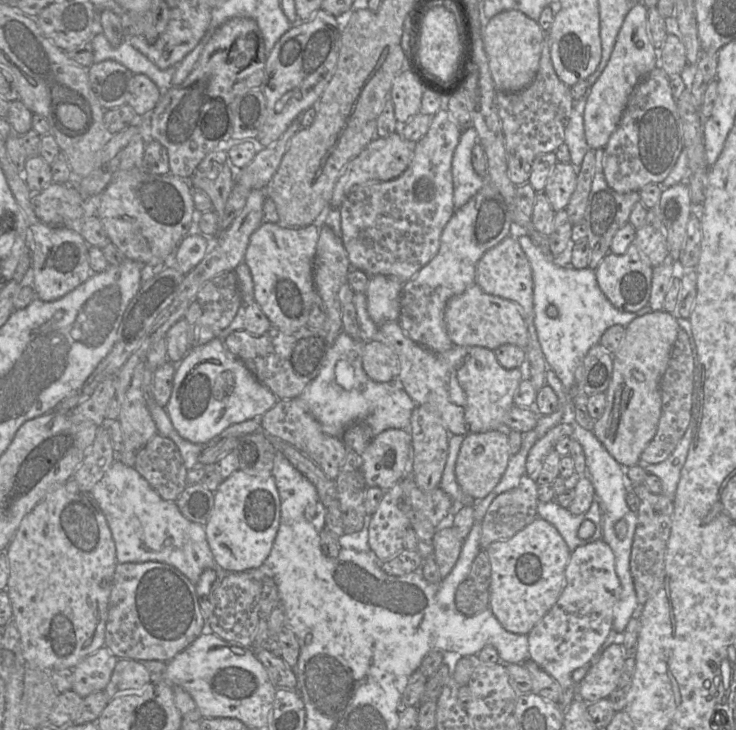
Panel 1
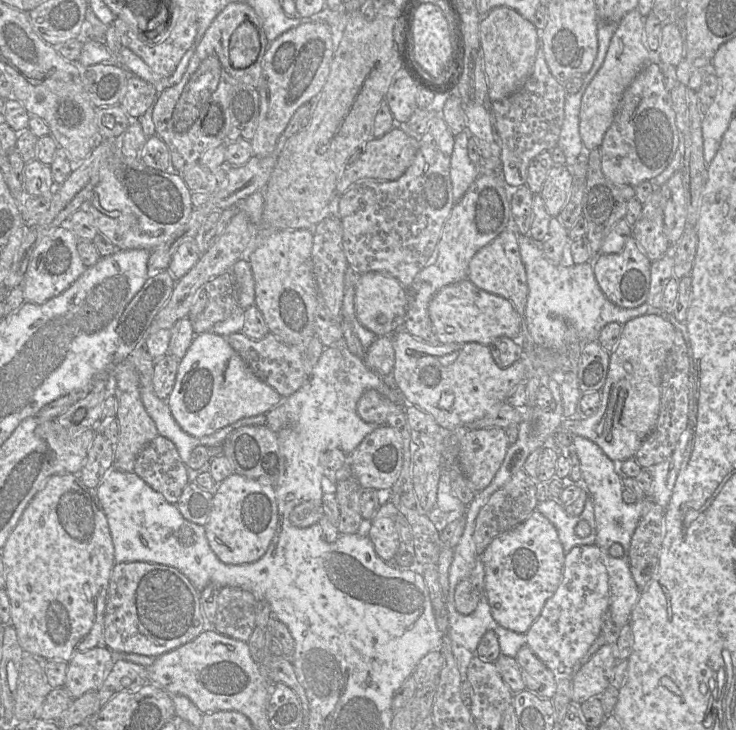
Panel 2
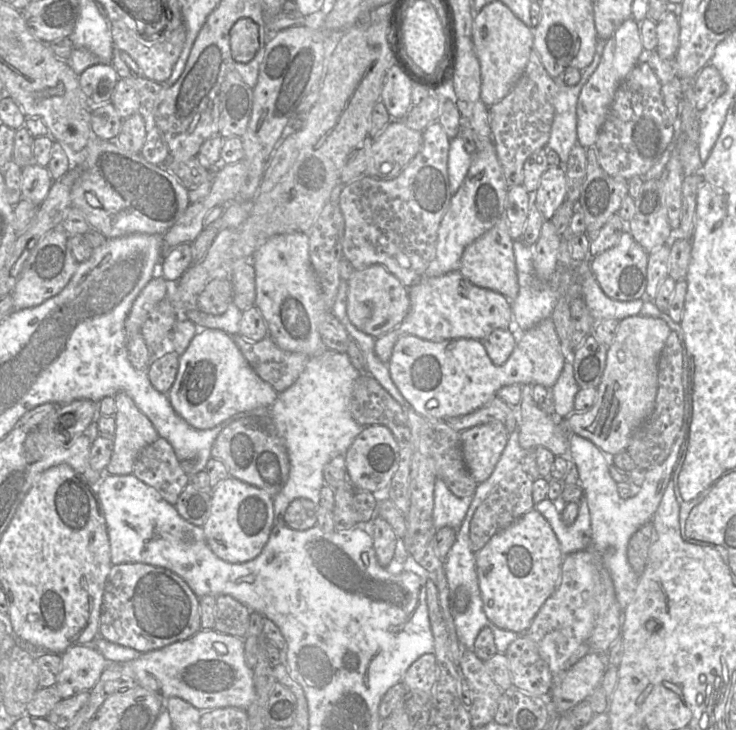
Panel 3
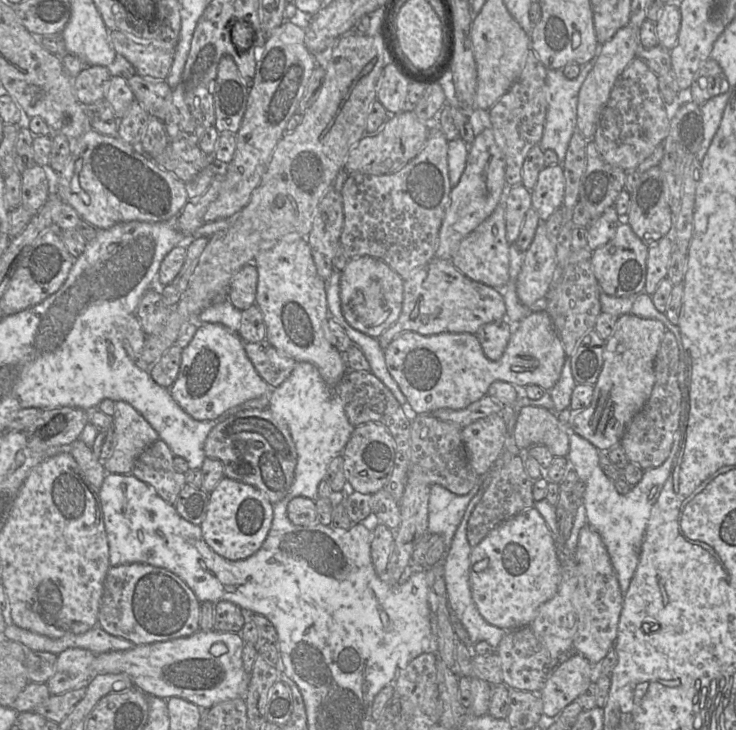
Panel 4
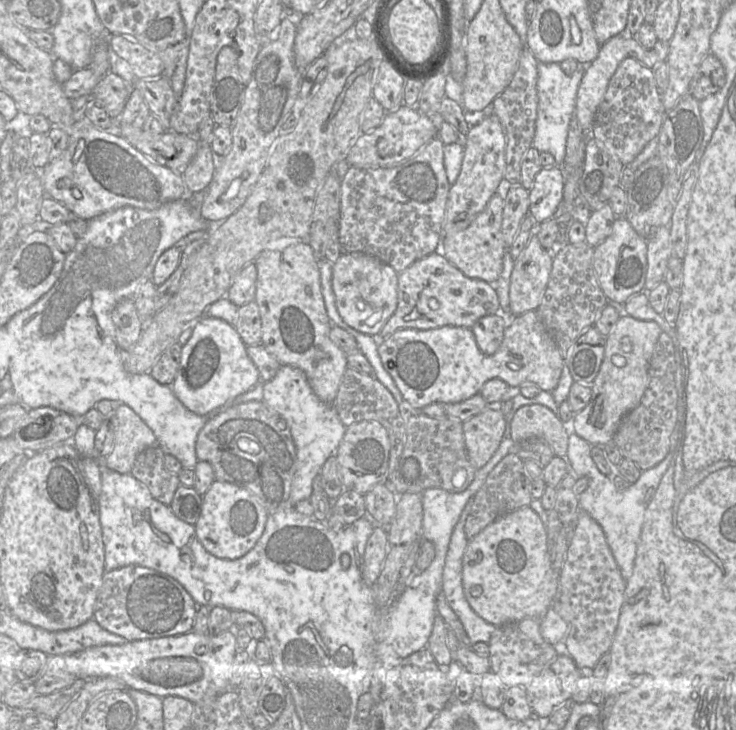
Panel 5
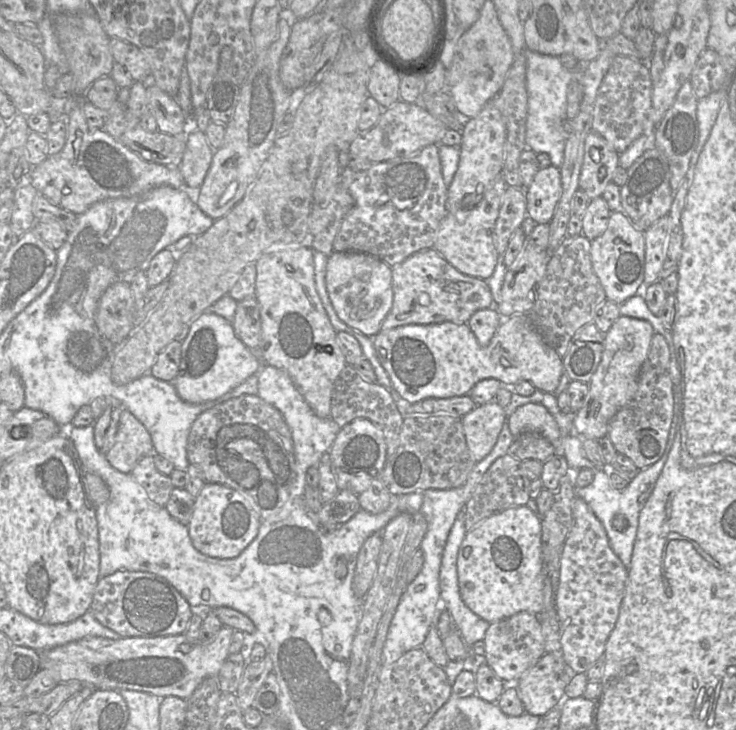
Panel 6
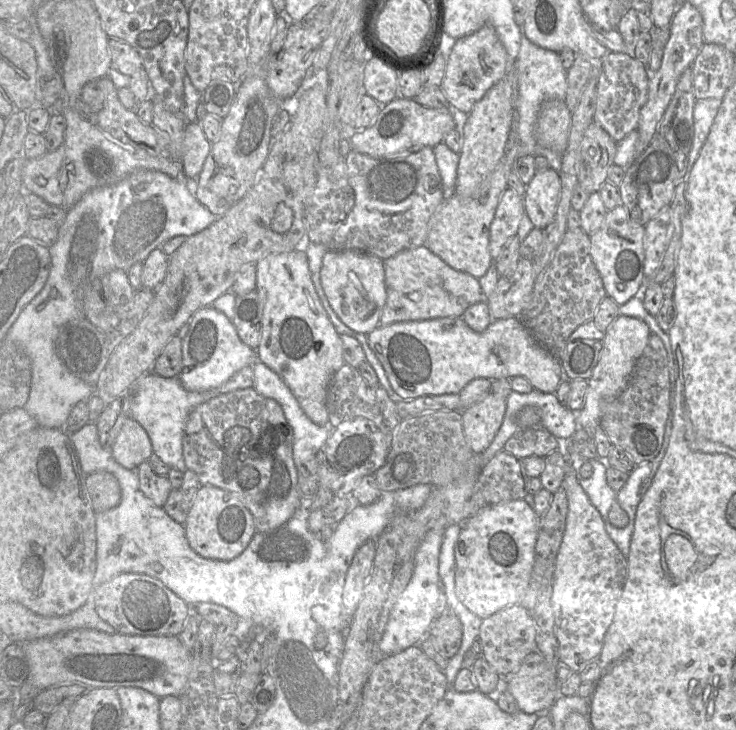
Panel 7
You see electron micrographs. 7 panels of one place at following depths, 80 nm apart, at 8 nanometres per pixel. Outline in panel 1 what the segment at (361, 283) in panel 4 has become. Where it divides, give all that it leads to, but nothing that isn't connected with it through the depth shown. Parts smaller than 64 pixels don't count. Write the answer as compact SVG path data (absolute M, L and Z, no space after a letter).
M369 276L365 290L367 312L378 328L385 323L398 321L402 285L393 277Z

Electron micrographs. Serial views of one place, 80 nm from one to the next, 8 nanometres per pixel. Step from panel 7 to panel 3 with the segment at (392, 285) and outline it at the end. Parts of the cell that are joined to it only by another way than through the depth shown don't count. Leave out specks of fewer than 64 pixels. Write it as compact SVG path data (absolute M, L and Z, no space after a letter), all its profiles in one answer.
M455 270L436 277L422 277L408 288L410 307L403 321L375 339L377 357L388 364L397 339L411 334L430 341L472 338L483 341L495 329L508 329L513 320L511 301L499 292L472 284Z

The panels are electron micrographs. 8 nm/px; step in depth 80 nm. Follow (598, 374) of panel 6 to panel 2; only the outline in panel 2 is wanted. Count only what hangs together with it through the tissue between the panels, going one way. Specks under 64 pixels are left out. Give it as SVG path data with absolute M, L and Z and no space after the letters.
M654 314L633 318L622 327L601 393L599 410L590 417L576 413L563 418L558 431L567 431L595 442L616 463L635 458L645 438L654 429L660 410L661 380L666 357L673 346L676 328Z

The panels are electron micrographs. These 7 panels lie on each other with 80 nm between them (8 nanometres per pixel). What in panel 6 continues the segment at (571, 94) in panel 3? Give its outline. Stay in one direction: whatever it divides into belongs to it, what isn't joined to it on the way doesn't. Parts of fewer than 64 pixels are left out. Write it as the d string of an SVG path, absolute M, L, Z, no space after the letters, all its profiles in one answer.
M525 48L526 88L528 115L526 122L526 147L536 154L547 153L553 166L561 167L568 139L567 88L573 79L572 71L566 69L558 56L541 54Z

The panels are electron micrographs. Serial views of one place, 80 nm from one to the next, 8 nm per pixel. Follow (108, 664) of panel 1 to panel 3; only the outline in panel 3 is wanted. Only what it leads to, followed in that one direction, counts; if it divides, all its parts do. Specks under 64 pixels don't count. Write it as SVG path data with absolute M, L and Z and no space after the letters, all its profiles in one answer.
M73 645L61 654L61 660L61 670L54 685L61 699L70 698L82 691L90 691L109 664L93 645Z

